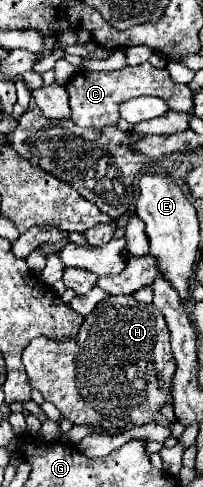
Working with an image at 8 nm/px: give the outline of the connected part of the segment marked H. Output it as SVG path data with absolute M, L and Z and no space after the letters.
M110 296L86 316L78 330L78 336L72 340L72 346L74 348L66 348L66 342L34 338L22 354L30 386L42 392L44 400L52 402L66 420L74 424L100 424L106 428L122 428L122 416L128 416L128 420L136 426L150 420L168 426L168 420L158 414L158 408L170 400L176 362L170 350L168 326L162 312L154 308L154 304L136 302L132 296Z

